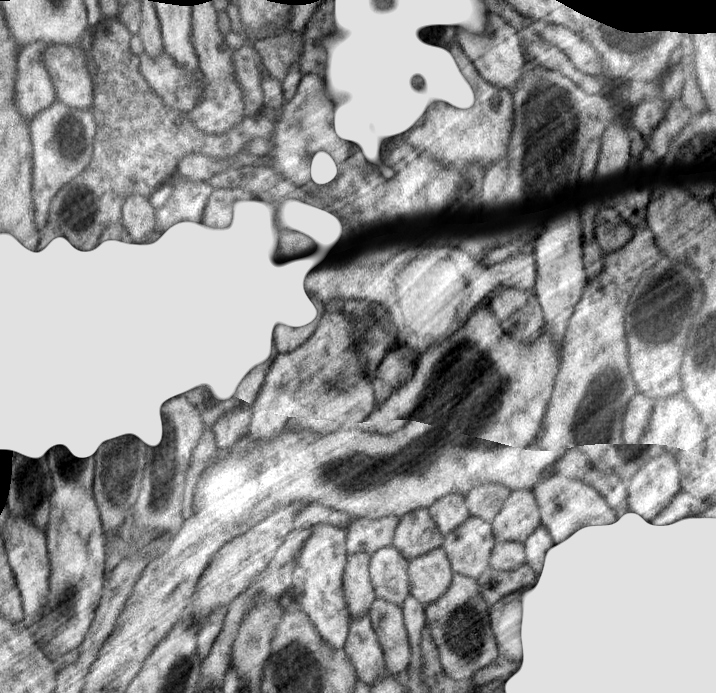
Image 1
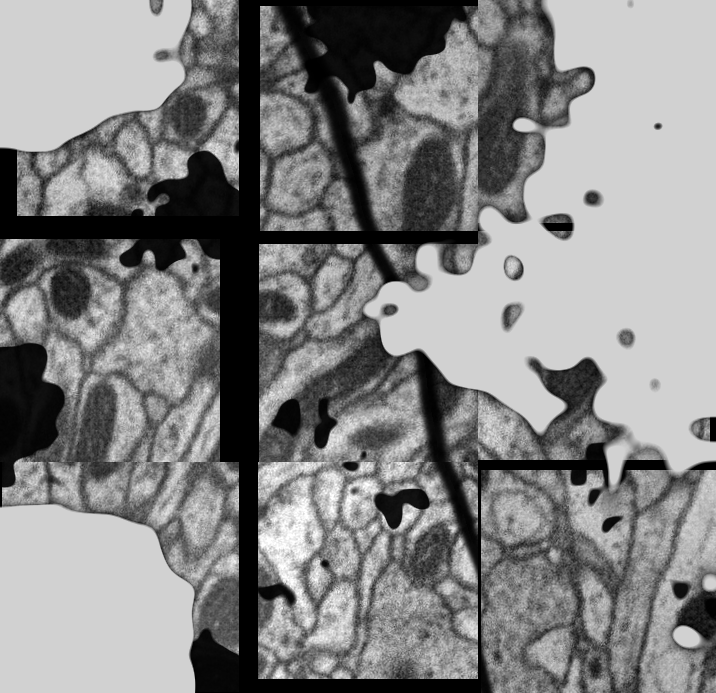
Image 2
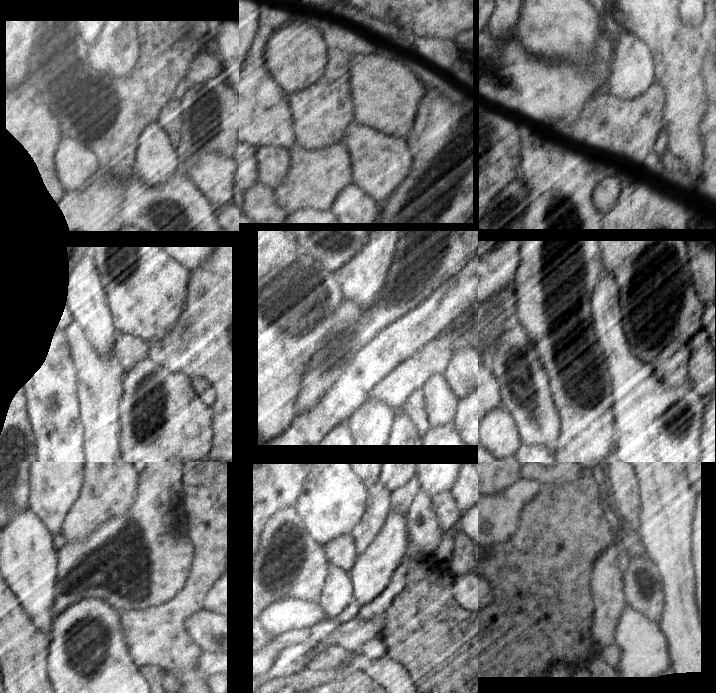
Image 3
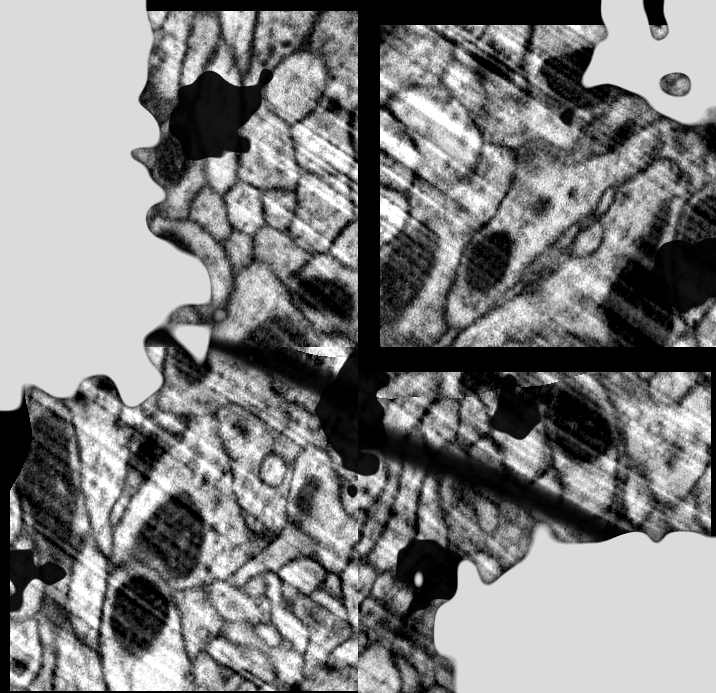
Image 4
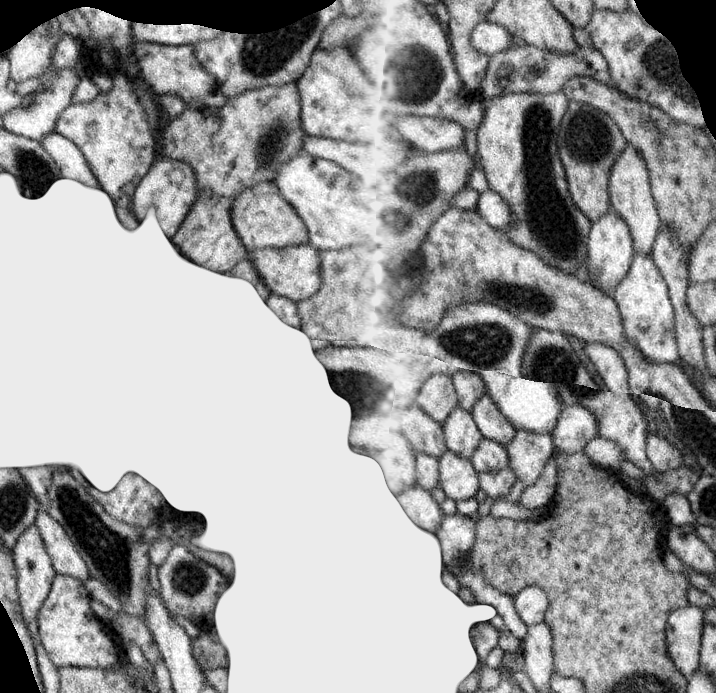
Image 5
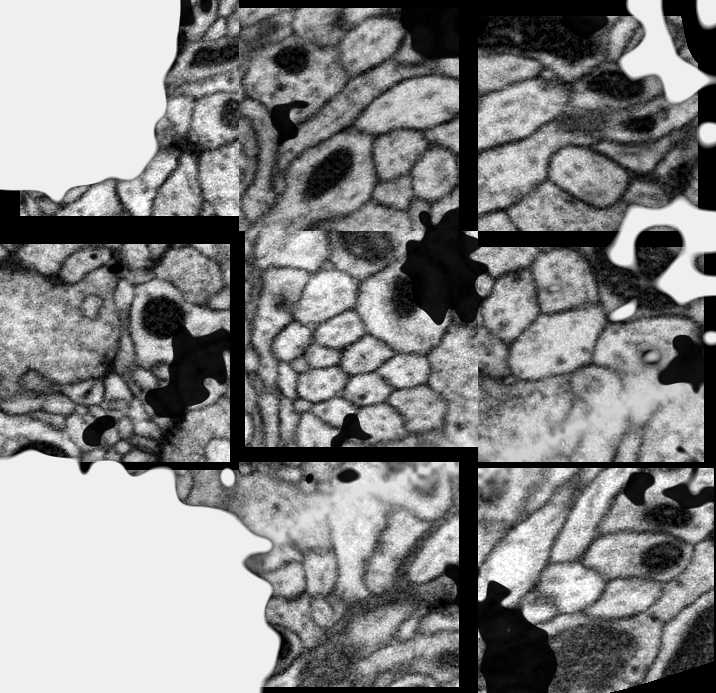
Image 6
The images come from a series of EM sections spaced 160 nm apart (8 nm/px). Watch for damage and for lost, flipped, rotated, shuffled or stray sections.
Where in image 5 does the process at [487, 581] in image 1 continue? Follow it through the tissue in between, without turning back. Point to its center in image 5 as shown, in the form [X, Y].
[528, 454]

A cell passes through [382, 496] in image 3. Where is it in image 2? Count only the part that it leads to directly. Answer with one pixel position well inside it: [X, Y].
[339, 549]

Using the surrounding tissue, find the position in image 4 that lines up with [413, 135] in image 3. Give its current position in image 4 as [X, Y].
[397, 185]

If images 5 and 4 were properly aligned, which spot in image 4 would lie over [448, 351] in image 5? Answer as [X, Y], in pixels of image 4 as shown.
[470, 382]

